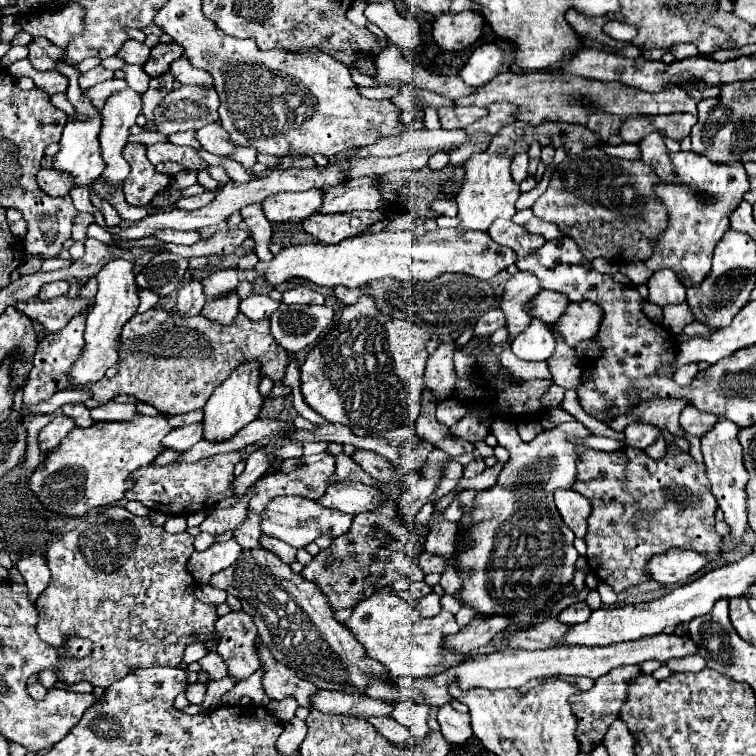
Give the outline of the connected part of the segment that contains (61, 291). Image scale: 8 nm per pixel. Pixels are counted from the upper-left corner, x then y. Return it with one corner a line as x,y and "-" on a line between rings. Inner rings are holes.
51,282
51,284
45,284
45,288
41,288
39,292
39,300
53,300
53,298
59,298
59,296
65,296
69,292
69,284
67,282

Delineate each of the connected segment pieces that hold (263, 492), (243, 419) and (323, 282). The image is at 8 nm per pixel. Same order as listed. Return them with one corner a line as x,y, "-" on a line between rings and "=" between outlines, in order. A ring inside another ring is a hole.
331,454
325,456
321,462
301,464
301,466
297,466
297,468
295,468
293,472
289,472
289,474
283,474
281,470
273,472
273,474
267,474
267,476
263,476
263,478
259,478
259,480
255,482
255,494
253,494
251,500
249,500
249,510
255,512
255,514
261,514
261,512
265,510
265,506
267,506
273,498
277,498
277,496
289,496
289,494
319,500
319,498
323,498
325,490
329,488
333,474
335,474
335,458
333,458
=
241,364
241,368
235,368
231,376
217,386
217,390
211,394
209,402
205,404
203,412
203,438
209,442
225,442
233,438
239,430
243,430
249,422
259,418
263,398
259,394
259,382
261,378
257,376
257,364
=
437,228
435,232
427,232
425,236
415,236
413,232
367,232
363,236
355,236
343,240
341,244
297,244
283,248
271,262
257,262
249,270
241,270
237,266
215,270
213,274
201,280
203,294
207,300
227,296
237,290
241,282
253,284
257,278
263,278
269,288
277,288
289,280
303,280
317,286
347,286
359,288
367,282
381,278
395,278
405,282
415,280
433,280
445,272
467,274
481,280
489,280
507,266
517,260
513,248
497,246
487,232
467,230
459,234
455,228

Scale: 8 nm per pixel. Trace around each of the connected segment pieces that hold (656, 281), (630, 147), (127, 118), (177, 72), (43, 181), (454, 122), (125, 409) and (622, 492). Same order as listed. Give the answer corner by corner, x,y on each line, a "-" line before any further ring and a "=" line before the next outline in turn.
671,268
655,270
649,278
649,302
657,306
681,304
685,300
685,286
677,280
677,274
=
622,143
617,146
611,146
609,144
601,144
601,146
595,147
605,150
605,152
607,152
607,154
609,154
610,156
615,156
631,161
639,160
641,157
639,147
636,144
=
125,88
121,92
113,92
105,106
101,108
103,126
101,126
101,156
107,164
103,178
111,186
121,186
121,180
125,180
125,174
129,174
129,164
121,156
123,146
127,144
129,128
135,124
137,114
141,112
141,96
=
181,56
181,60
175,60
173,62
171,74
175,76
175,80
179,80
181,84
187,84
187,86
191,86
191,84
205,86
205,88
211,88
213,86
213,78
209,76
209,72
199,70
199,68
193,68
189,64
189,60
185,60
185,56
=
53,168
39,170
37,184
49,196
67,196
71,190
69,180
65,180
65,176
57,176
57,172
53,172
=
451,106
451,108
439,108
437,114
439,114
441,128
453,130
453,128
465,128
467,124
483,118
487,114
487,108
477,108
477,106
457,108
457,106
=
107,402
107,404
91,410
91,418
95,422
129,422
137,414
139,412
137,412
135,404
115,404
115,402
=
667,444
667,454
661,460
649,458
643,450
637,448
619,448
615,452
603,452
579,446
577,448
577,482
573,490
585,496
591,504
591,514
587,518
587,564
589,572
595,572
597,578
609,584
617,594
637,586
643,578
643,568
653,554
667,552
669,548
695,550
707,556
709,562
725,564
727,560
721,554
721,536
715,530
715,510
717,500
709,492
709,482
705,476
705,466
697,464
689,454
679,452
677,444

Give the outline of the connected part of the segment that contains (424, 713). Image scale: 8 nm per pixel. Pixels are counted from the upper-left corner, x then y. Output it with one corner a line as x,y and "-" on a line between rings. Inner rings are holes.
413,700
399,702
399,704
395,704
391,718
397,720
399,724
403,724
417,740
423,740
425,734
429,732
429,728
427,728
429,706
425,706
425,704
417,704

